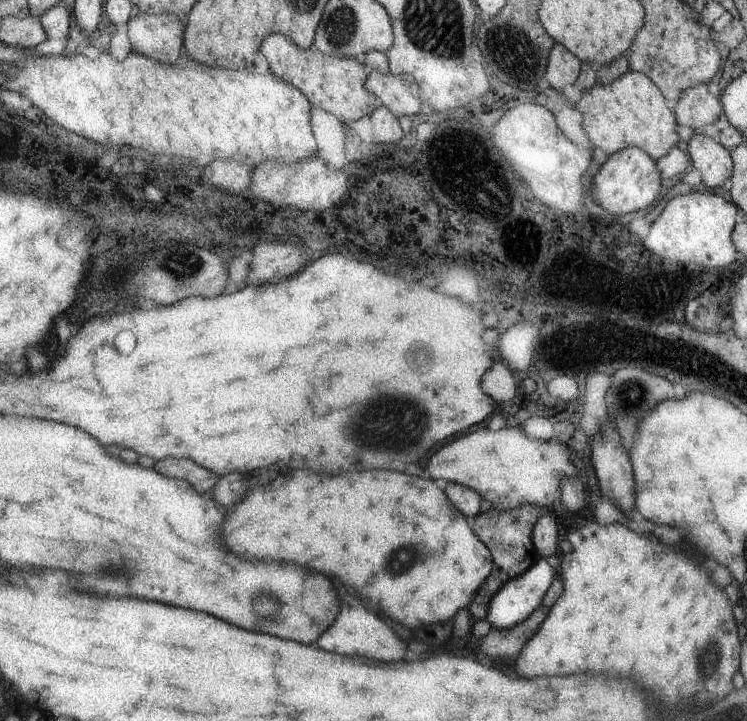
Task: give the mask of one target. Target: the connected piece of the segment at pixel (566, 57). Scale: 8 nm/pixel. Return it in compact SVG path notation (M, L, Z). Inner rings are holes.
M556 43L548 54L548 64L544 72L544 82L557 91L566 84L572 84L580 76L581 60L564 46Z

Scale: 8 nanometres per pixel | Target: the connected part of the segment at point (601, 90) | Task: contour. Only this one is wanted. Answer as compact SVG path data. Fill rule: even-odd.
M627 71L610 85L594 84L582 90L579 101L572 104L582 116L581 128L592 147L599 147L607 155L627 147L645 151L654 161L665 156L676 145L676 113L664 98L659 87L637 71Z

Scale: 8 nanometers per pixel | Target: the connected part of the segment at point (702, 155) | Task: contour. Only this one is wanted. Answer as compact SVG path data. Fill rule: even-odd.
M694 134L686 144L692 168L702 174L706 188L715 188L725 182L731 174L729 152L721 143L707 135Z

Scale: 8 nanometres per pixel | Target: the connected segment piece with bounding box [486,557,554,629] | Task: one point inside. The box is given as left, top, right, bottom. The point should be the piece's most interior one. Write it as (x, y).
(514, 600)

